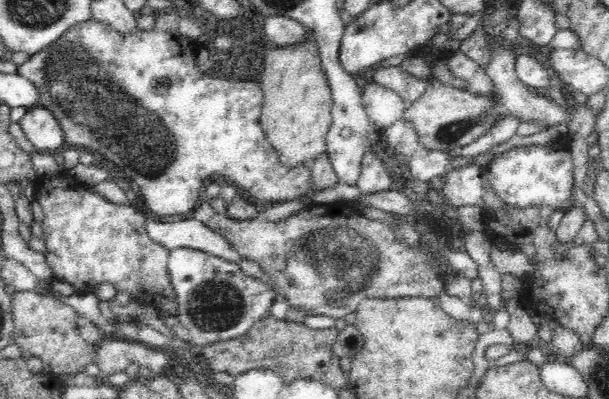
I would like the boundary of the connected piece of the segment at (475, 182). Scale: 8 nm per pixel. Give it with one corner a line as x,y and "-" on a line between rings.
471,163
465,167
455,169
449,167
447,171
443,171
443,189
441,189
442,197
448,199
453,205
461,207
461,205
475,205
483,210
483,182
485,180
486,166
479,163

